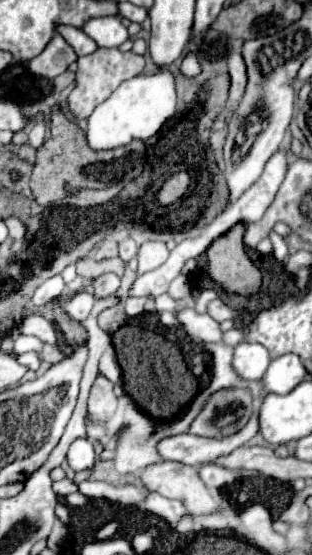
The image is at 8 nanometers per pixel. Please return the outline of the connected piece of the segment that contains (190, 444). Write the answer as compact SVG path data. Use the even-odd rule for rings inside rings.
M255 413L247 423L247 427L231 437L207 439L207 437L197 437L189 433L171 435L157 443L157 453L161 455L161 459L179 461L187 465L203 465L203 463L211 463L219 455L231 453L239 445L245 445L257 431L259 431L259 423Z

